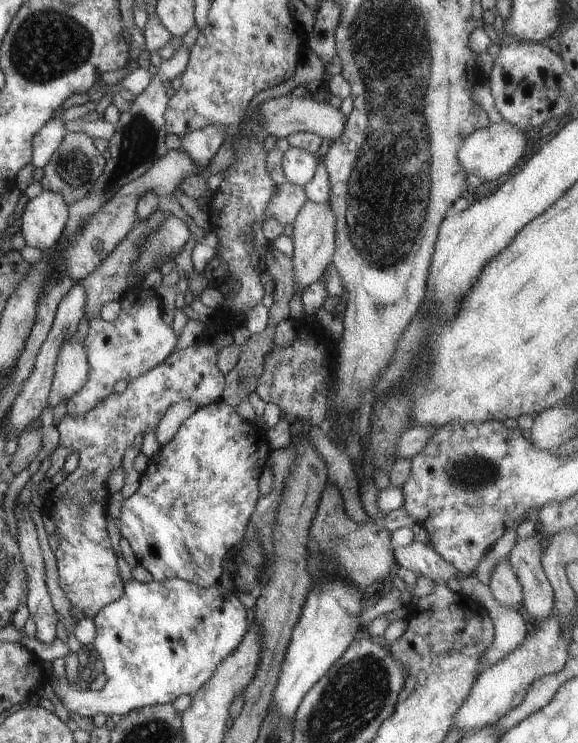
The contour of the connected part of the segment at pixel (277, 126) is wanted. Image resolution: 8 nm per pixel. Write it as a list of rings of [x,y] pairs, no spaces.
[[[290,93],[279,98],[266,100],[260,105],[258,121],[260,128],[266,130],[269,135],[276,136],[276,139],[288,137],[296,132],[313,133],[332,141],[338,138],[346,126],[347,117],[334,108],[328,102],[318,102],[311,96],[310,98],[296,97]]]

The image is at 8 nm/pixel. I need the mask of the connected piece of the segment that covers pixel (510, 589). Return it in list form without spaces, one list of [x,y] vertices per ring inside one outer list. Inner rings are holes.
[[[510,561],[493,566],[489,587],[494,598],[504,606],[518,608],[523,600],[523,588]]]

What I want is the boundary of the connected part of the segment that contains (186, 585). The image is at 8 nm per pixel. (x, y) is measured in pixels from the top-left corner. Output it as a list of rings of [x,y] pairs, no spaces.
[[[132,578],[124,582],[123,593],[120,598],[117,598],[114,602],[108,603],[104,608],[98,611],[98,614],[93,618],[96,627],[96,646],[99,651],[99,656],[106,663],[107,683],[99,691],[92,691],[90,689],[86,691],[75,691],[70,687],[70,683],[66,679],[65,658],[56,658],[51,663],[53,666],[53,673],[51,677],[56,676],[58,682],[54,686],[53,690],[57,695],[57,698],[61,700],[66,709],[80,714],[80,716],[88,716],[94,718],[96,714],[100,712],[106,716],[112,714],[125,715],[132,709],[140,708],[146,705],[173,703],[178,696],[182,694],[193,694],[202,686],[209,678],[215,673],[217,666],[222,662],[223,658],[226,658],[239,644],[242,642],[244,635],[247,633],[248,626],[248,612],[247,608],[242,604],[242,601],[229,590],[226,590],[220,582],[212,584],[212,586],[199,587],[197,584],[186,582],[184,579],[166,579],[162,582],[152,581],[150,583],[139,582]]]

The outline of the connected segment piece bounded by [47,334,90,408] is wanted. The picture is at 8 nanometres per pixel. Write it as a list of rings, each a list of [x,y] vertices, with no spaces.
[[[78,334],[66,339],[60,345],[60,352],[57,356],[53,383],[47,400],[47,407],[54,408],[60,402],[67,402],[77,393],[82,390],[86,384],[89,375],[89,362],[85,351],[85,346],[76,338]]]

